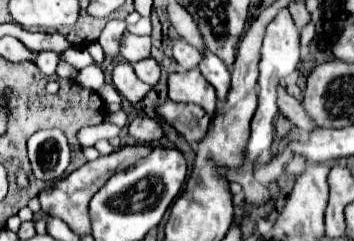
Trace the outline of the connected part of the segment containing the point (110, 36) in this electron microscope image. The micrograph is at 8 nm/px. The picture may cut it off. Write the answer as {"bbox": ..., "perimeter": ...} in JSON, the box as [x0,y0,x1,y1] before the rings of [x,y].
{"bbox":[98,20,126,60],"perimeter":[[[112,20],[112,22],[108,22],[104,26],[104,30],[102,30],[100,38],[98,38],[104,54],[108,58],[112,58],[112,60],[116,60],[120,56],[120,36],[122,36],[124,30],[126,30],[126,24],[124,22]]]}

